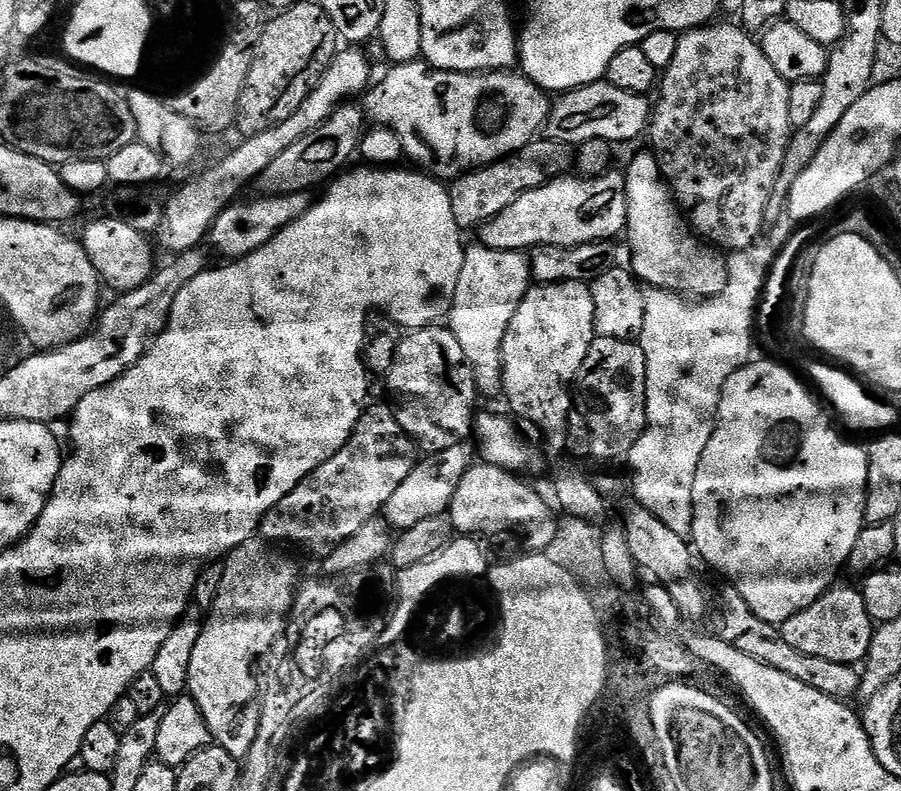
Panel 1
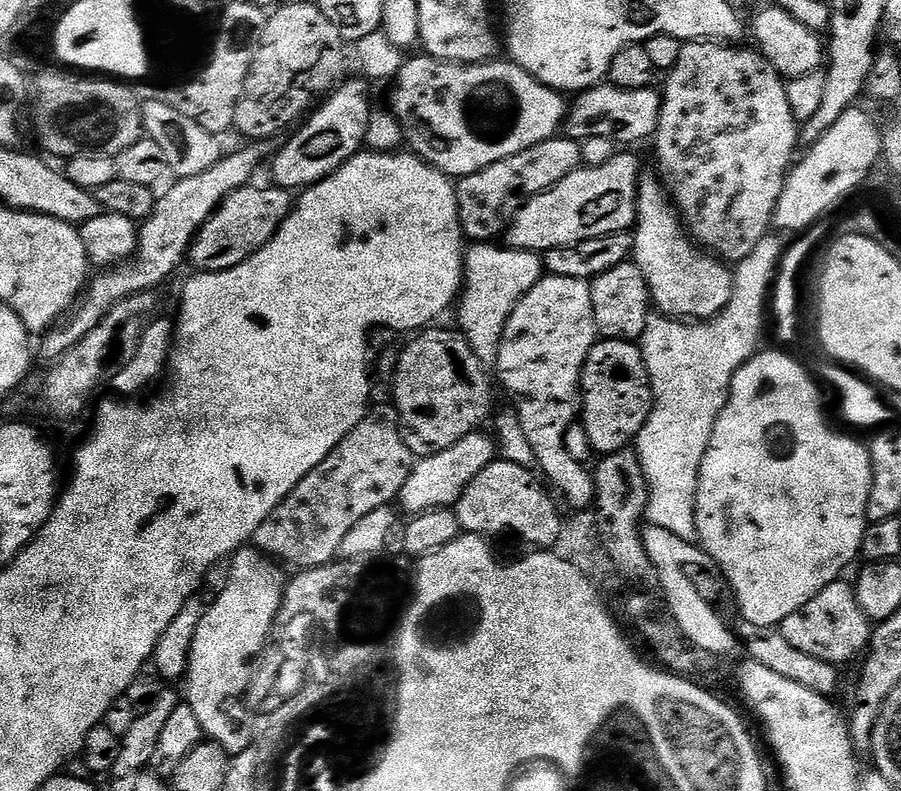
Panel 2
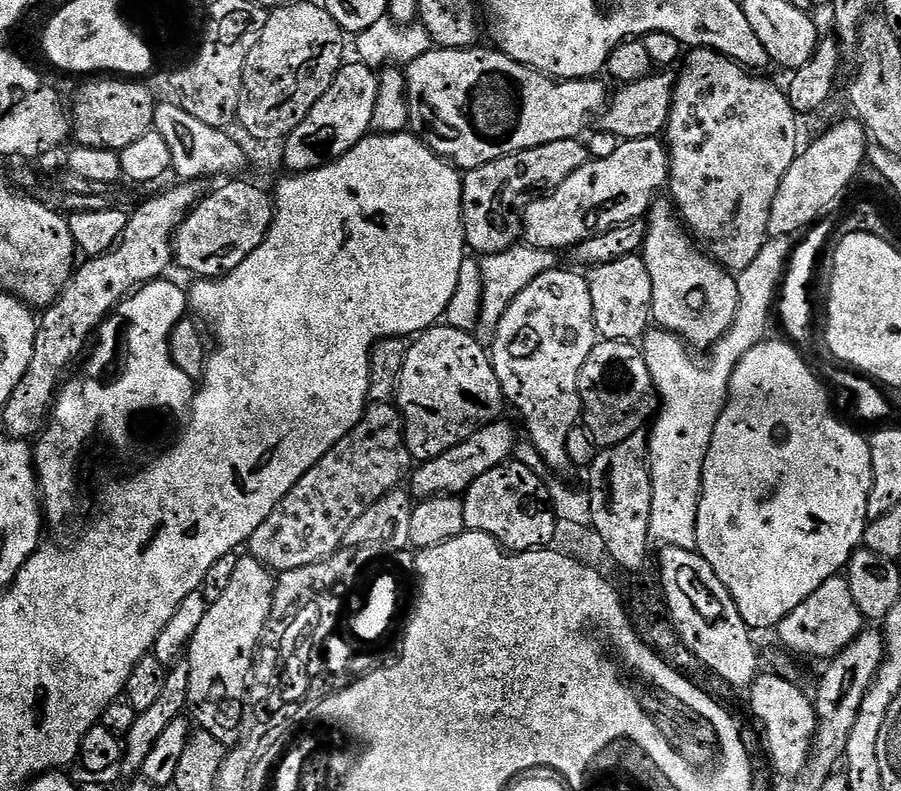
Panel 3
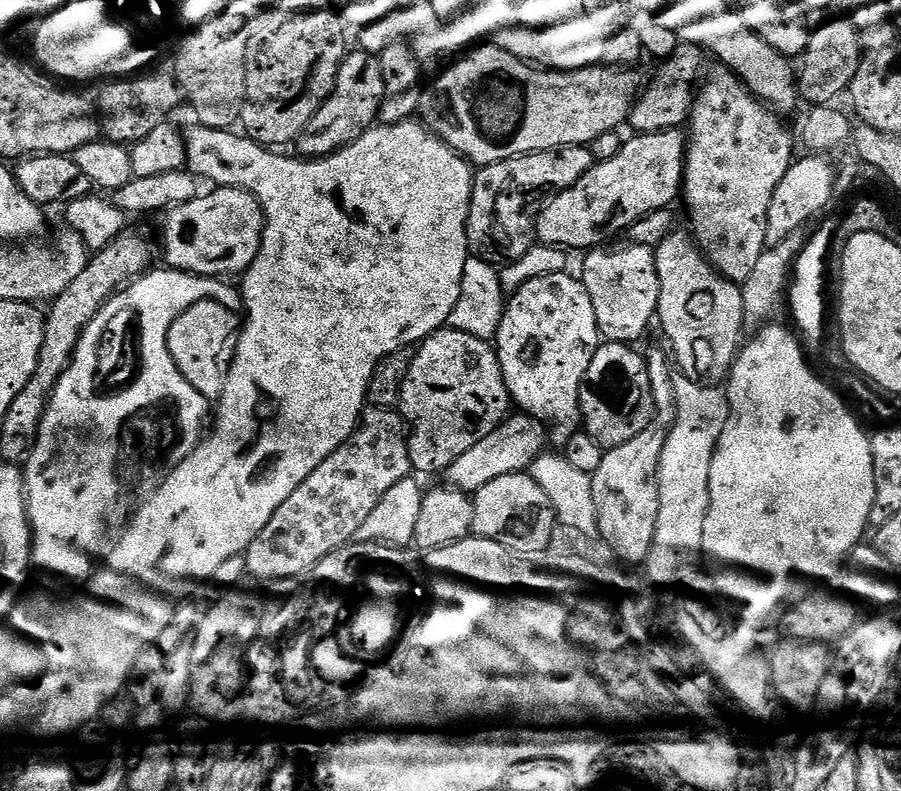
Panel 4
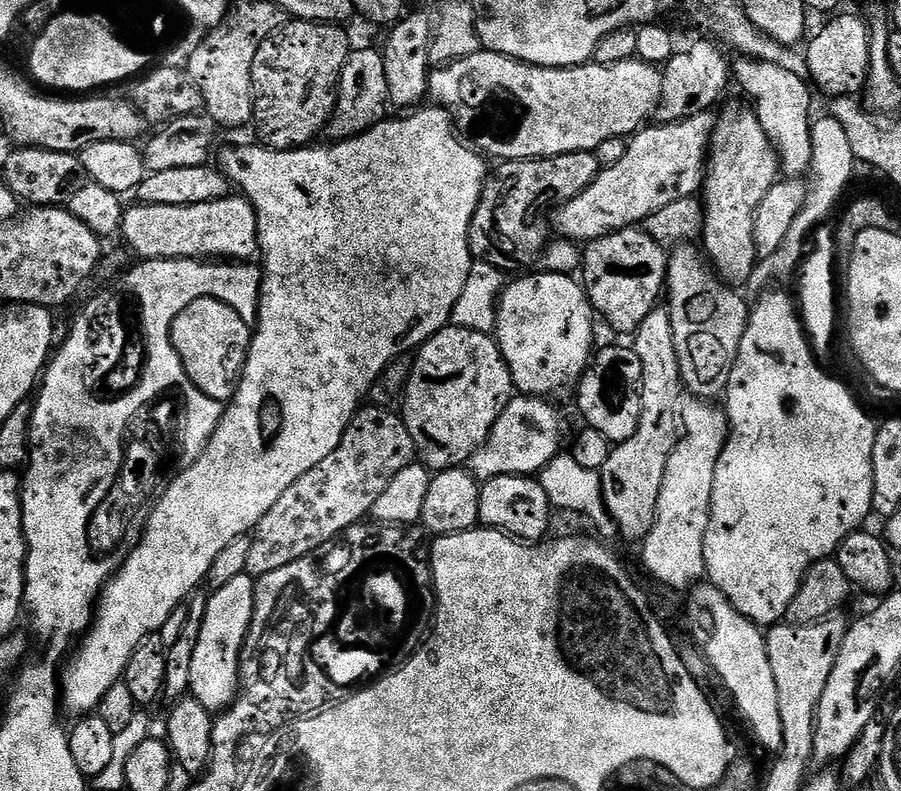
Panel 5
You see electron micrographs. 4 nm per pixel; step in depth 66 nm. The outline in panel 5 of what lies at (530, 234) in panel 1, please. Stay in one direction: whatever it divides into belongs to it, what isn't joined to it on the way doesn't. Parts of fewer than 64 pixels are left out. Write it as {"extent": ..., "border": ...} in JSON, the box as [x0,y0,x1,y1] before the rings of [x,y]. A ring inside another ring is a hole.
{"extent":[554,111,717,242],"border":[[[711,111],[699,112],[697,116],[691,116],[688,120],[679,120],[676,124],[657,123],[656,128],[645,126],[635,133],[627,141],[628,149],[622,158],[618,158],[616,164],[607,165],[596,175],[594,182],[586,186],[574,197],[561,204],[554,212],[554,228],[565,240],[577,242],[591,242],[609,236],[620,228],[630,228],[643,225],[644,219],[654,210],[662,210],[669,202],[678,198],[696,196],[701,191],[704,183],[704,169],[710,155],[712,143],[712,131],[716,128],[717,117]]]}

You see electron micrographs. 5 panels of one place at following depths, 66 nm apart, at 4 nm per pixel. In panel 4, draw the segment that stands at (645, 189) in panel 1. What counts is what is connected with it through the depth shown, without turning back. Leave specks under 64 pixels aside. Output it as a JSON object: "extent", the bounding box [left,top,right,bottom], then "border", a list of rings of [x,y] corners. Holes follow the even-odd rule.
{"extent":[654,231,745,382],"border":[[[673,231],[654,250],[660,283],[660,297],[656,307],[658,328],[660,324],[665,338],[672,343],[671,355],[679,369],[681,366],[684,370],[685,377],[695,378],[700,382],[724,382],[732,371],[732,364],[736,361],[745,339],[744,293],[739,283],[727,280],[709,264],[707,256],[700,251],[695,239],[685,232]]]}

